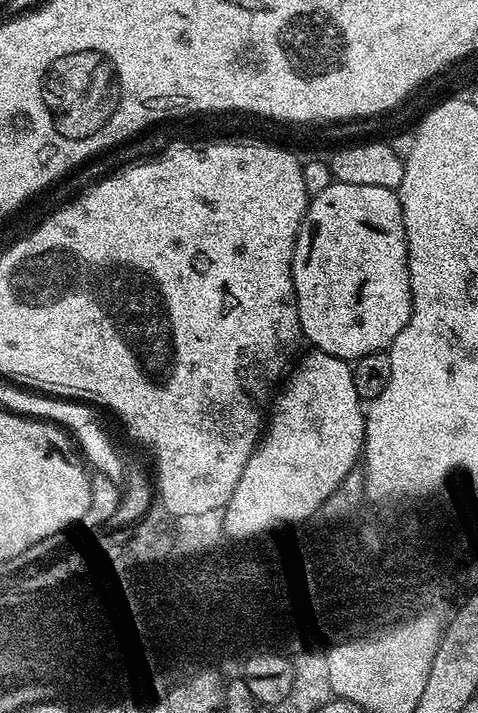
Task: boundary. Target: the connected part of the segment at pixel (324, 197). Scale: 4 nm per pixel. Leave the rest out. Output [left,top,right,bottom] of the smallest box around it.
[292,182,412,362]

